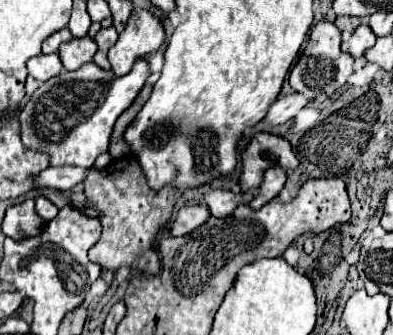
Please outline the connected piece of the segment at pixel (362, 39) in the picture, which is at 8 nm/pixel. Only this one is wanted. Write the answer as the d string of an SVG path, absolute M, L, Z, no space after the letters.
M359 25L355 33L349 37L349 41L341 45L341 51L353 55L353 59L361 59L365 51L371 49L373 45L375 45L375 35L371 33L371 29L367 25Z

